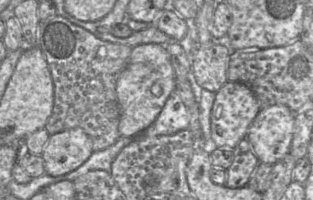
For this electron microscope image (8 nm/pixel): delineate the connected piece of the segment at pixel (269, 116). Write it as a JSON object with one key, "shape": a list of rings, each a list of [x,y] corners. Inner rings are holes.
{"shape":[[[285,105],[263,107],[250,125],[247,139],[261,163],[274,165],[291,150],[295,113]]]}

